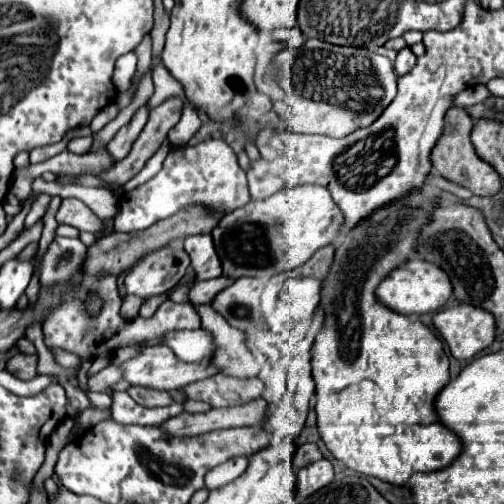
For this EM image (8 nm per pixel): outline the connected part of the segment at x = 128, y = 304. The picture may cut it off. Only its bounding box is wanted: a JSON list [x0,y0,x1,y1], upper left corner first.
[121,295,143,321]

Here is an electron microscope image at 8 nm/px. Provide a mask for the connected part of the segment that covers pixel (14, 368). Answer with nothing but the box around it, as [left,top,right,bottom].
[7,353,37,381]

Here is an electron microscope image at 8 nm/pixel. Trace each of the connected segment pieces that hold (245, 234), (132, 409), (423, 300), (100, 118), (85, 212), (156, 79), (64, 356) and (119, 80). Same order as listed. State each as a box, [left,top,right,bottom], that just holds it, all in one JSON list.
[[211,185,345,279],[111,391,185,425],[377,259,453,315],[91,103,119,133],[57,199,103,233],[147,55,183,111],[49,347,81,367],[113,53,137,91]]

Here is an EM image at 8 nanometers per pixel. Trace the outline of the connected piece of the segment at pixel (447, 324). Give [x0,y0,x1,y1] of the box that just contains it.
[433,305,495,359]

